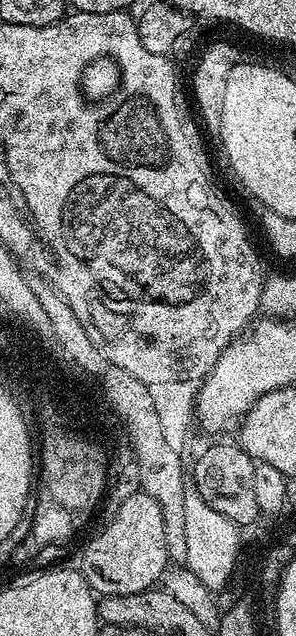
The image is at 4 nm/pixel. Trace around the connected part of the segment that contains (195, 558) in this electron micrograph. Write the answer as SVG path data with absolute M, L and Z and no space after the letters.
M188 479L184 489L184 543L187 546L185 566L203 581L206 588L220 591L230 579L240 553L238 525L217 513L202 497L192 479Z

